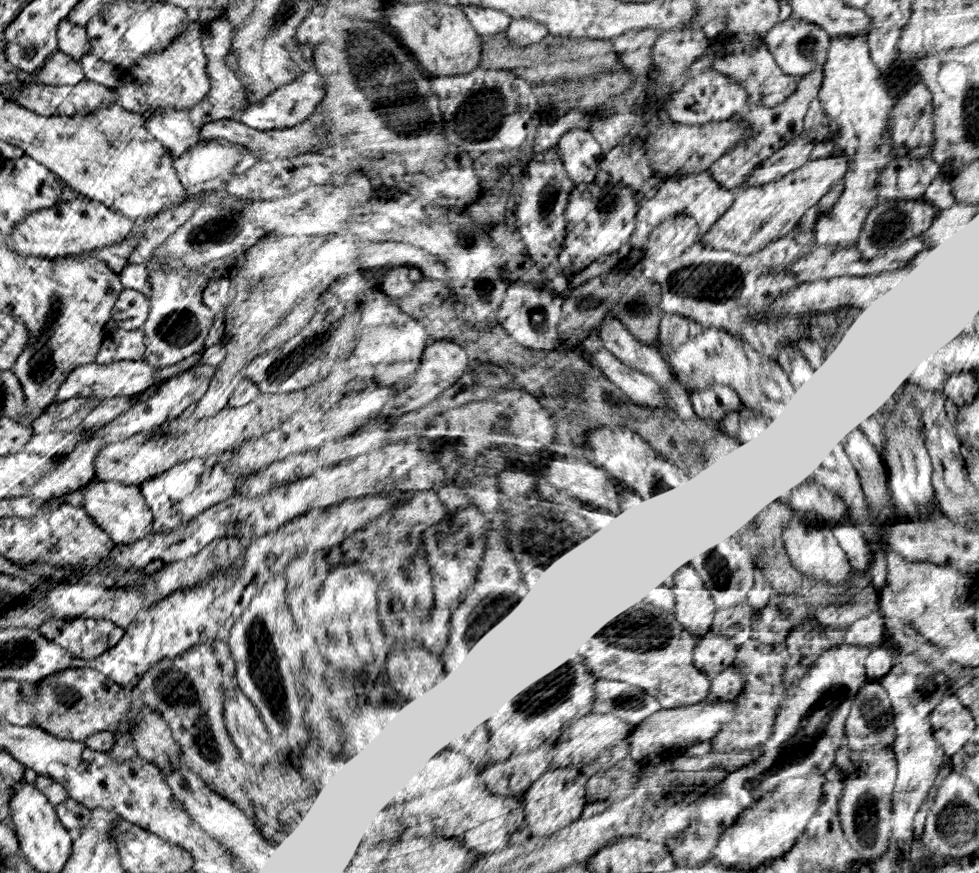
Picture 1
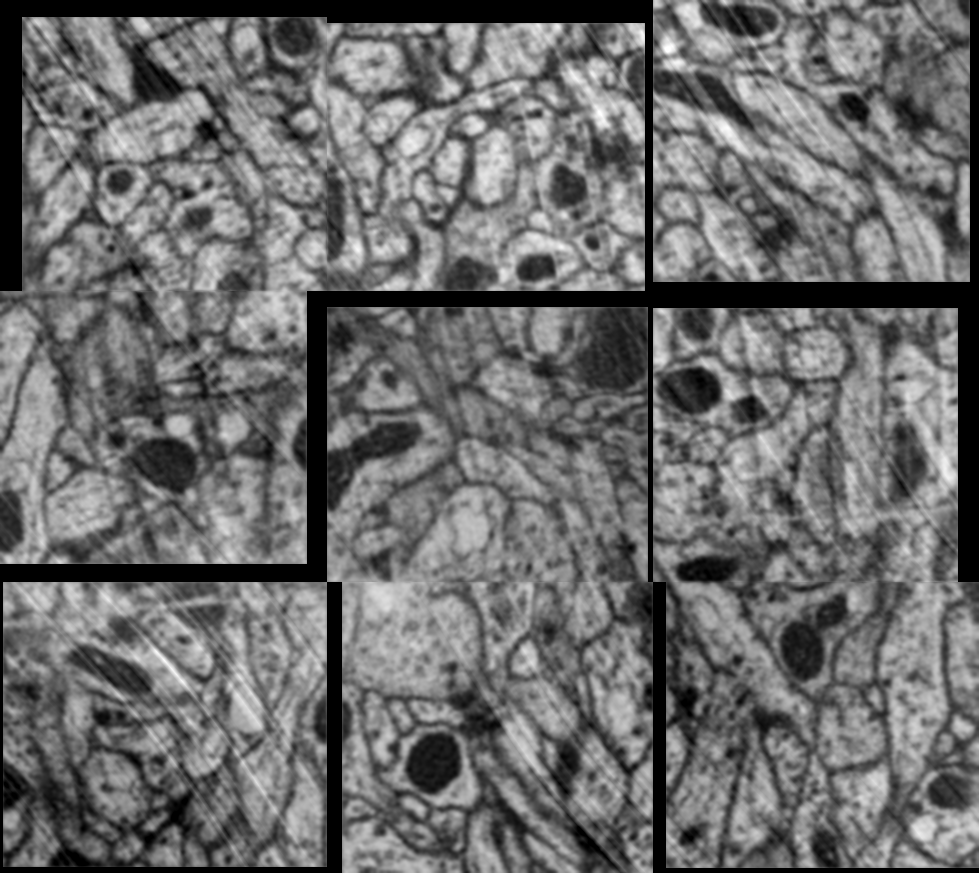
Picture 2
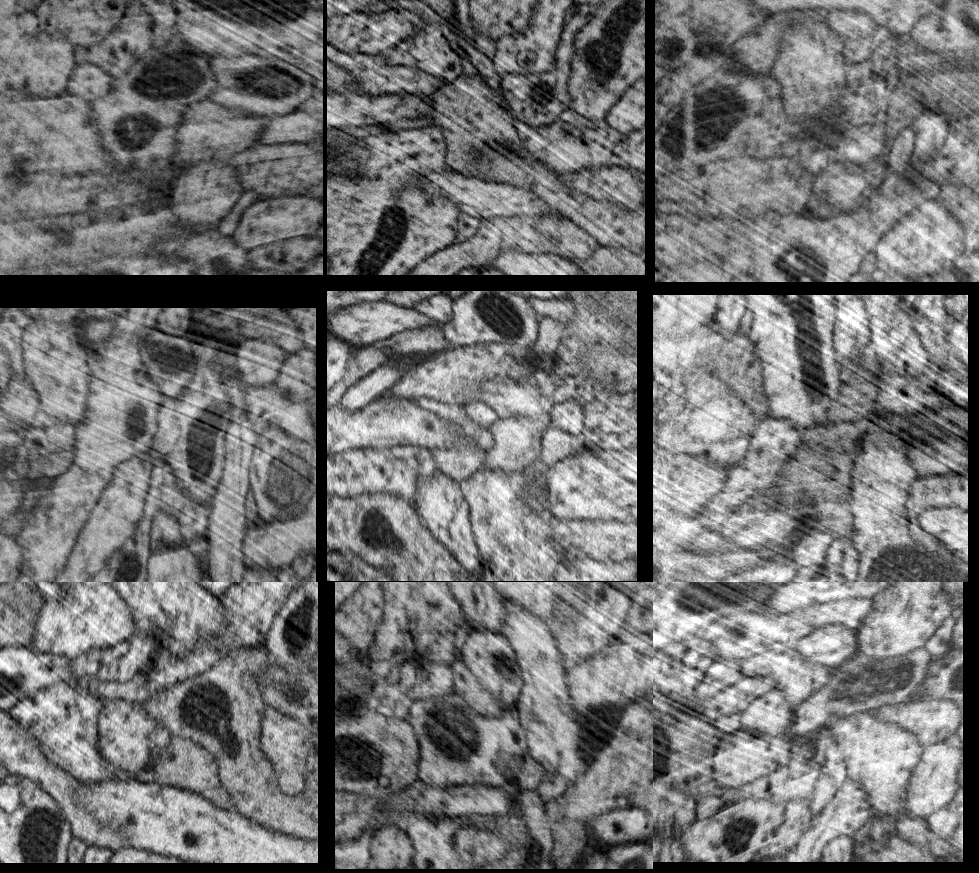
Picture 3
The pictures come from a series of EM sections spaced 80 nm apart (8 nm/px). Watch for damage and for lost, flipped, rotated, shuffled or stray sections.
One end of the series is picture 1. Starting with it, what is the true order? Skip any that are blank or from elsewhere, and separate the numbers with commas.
1, 2, 3

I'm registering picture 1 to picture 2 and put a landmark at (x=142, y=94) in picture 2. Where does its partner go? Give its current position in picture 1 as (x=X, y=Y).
(x=886, y=72)

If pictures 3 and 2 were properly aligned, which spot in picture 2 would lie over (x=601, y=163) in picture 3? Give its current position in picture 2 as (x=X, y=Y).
(x=248, y=672)

